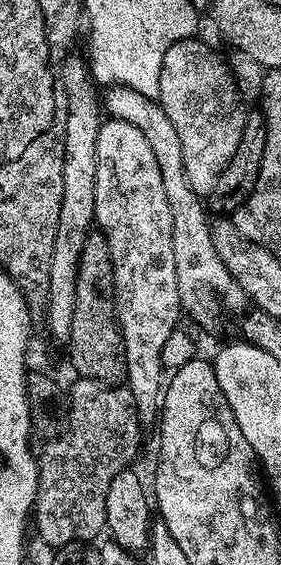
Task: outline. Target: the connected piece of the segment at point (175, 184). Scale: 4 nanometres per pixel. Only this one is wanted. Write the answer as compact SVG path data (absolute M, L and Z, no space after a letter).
M114 87L104 97L104 109L113 120L132 123L132 127L140 127L144 131L144 139L152 147L152 155L156 155L156 163L160 163L160 175L164 179L164 187L168 195L168 207L172 211L172 251L176 255L176 279L182 296L182 308L187 314L198 317L202 325L210 325L218 313L218 301L226 309L245 310L248 298L243 289L234 282L233 275L224 267L220 255L214 246L210 234L211 222L206 221L206 209L201 205L200 194L192 191L188 183L188 175L184 171L184 154L180 151L180 135L176 135L176 127L172 119L162 110L161 104L151 98L138 94L125 87Z

